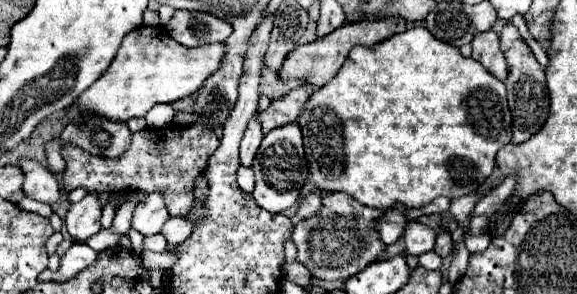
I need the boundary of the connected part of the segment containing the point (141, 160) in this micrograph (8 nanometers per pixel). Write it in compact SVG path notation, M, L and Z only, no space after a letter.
M167 125L163 129L143 129L133 135L131 147L117 159L103 159L85 153L79 147L67 145L61 149L67 169L63 173L63 187L73 191L83 187L87 191L123 193L143 189L145 193L159 191L165 195L171 217L185 217L193 205L193 181L201 175L207 159L217 149L219 139L205 125Z

